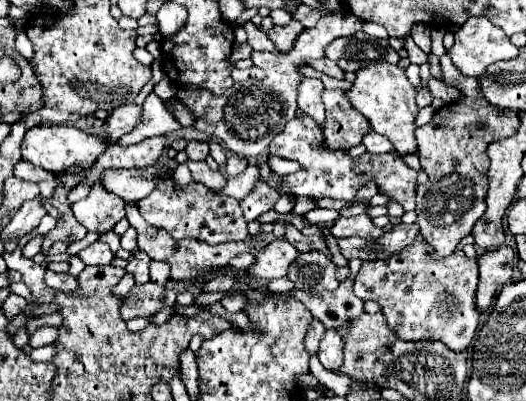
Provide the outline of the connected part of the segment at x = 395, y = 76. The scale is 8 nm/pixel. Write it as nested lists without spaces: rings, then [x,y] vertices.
[[[371,64],[365,66],[363,70],[355,72],[353,86],[345,92],[345,98],[351,102],[355,110],[359,110],[371,124],[371,128],[377,134],[383,134],[391,140],[395,152],[399,154],[409,154],[415,152],[417,142],[415,142],[415,126],[413,120],[417,116],[417,106],[415,106],[415,88],[407,80],[405,70],[399,66],[391,64]]]

